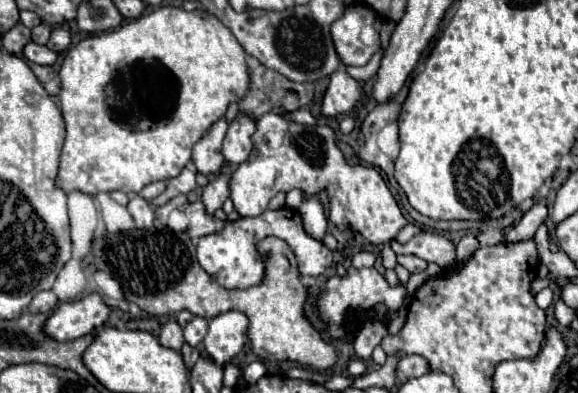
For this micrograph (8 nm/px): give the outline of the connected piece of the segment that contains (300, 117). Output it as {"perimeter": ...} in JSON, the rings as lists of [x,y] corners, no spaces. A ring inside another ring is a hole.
{"perimeter":[[[300,109],[300,111],[292,111],[292,113],[286,113],[284,115],[286,119],[292,119],[296,123],[304,123],[304,125],[314,125],[316,119],[312,117],[312,113],[308,109]]]}

